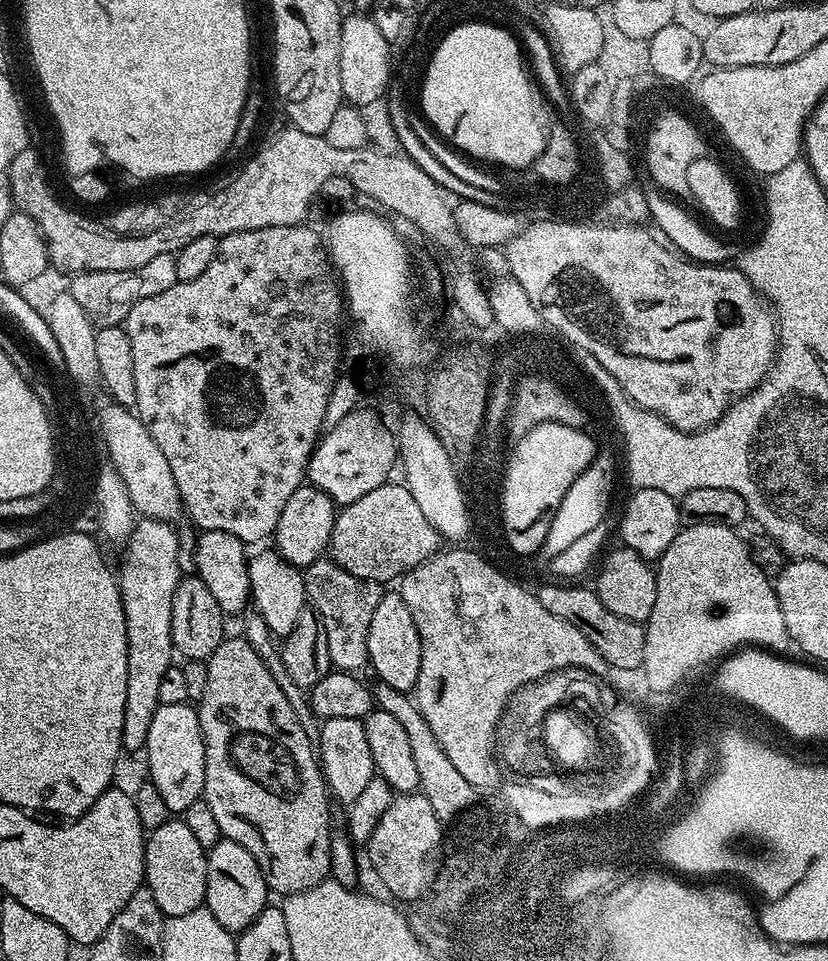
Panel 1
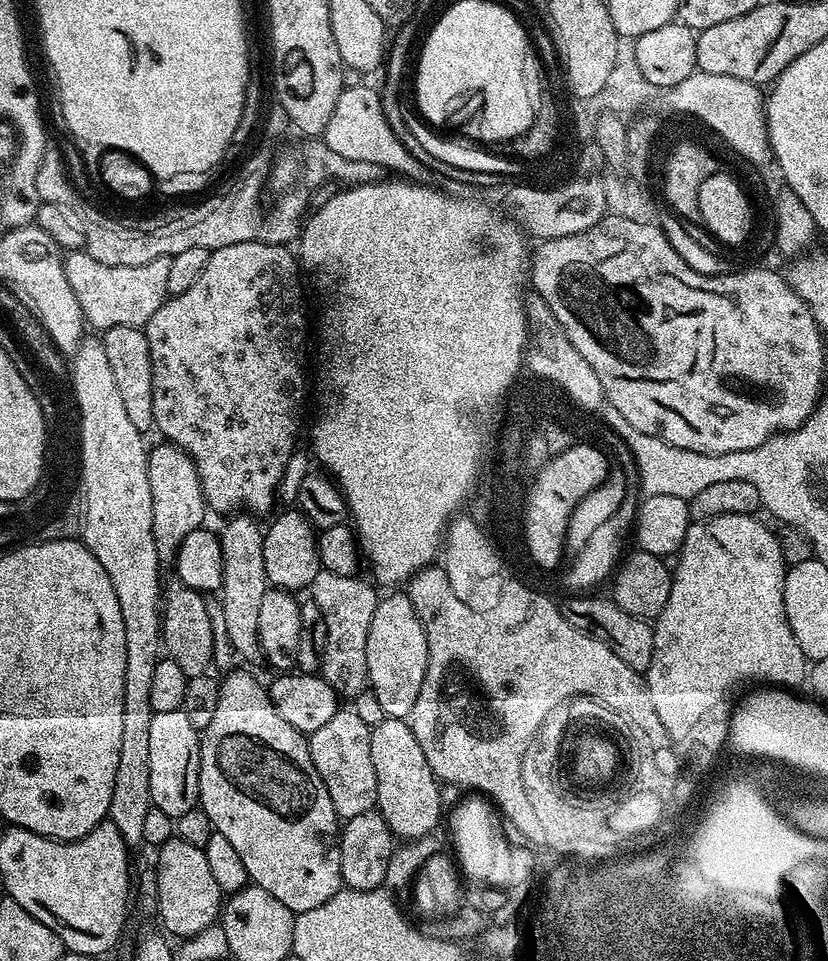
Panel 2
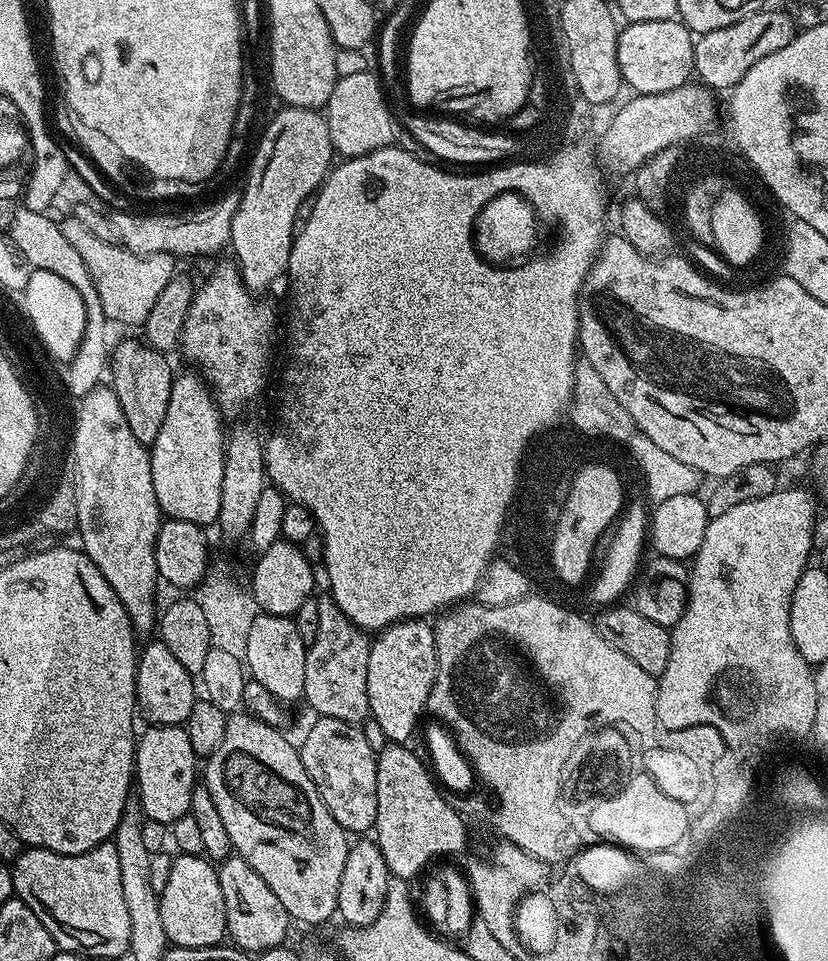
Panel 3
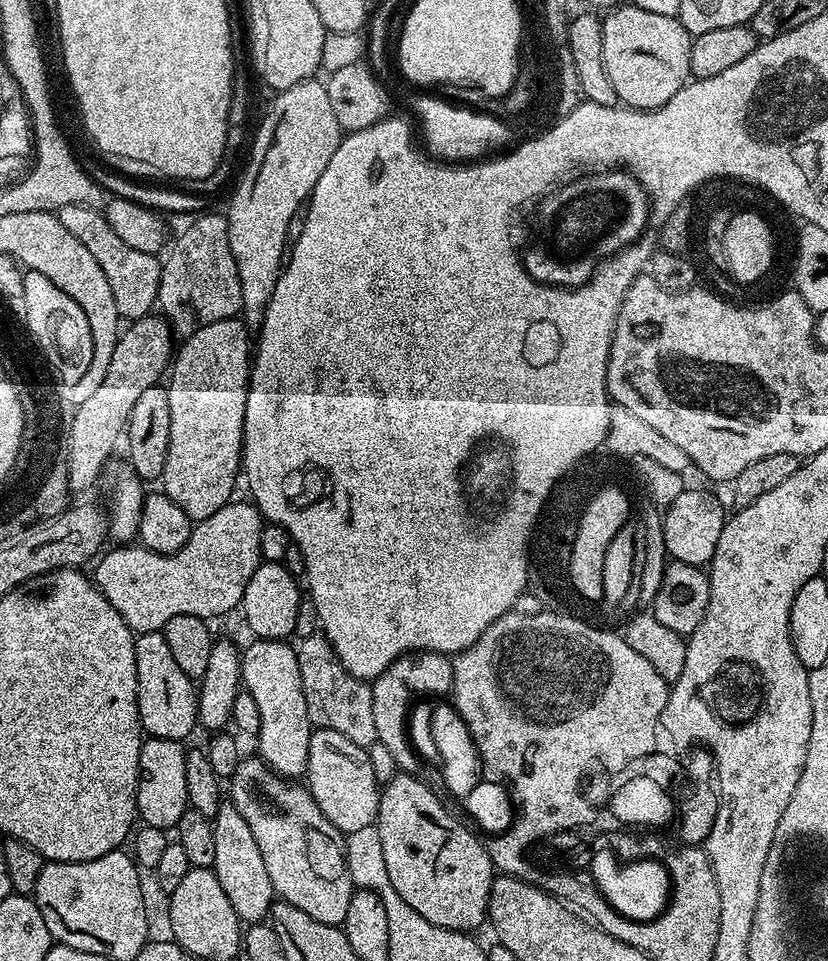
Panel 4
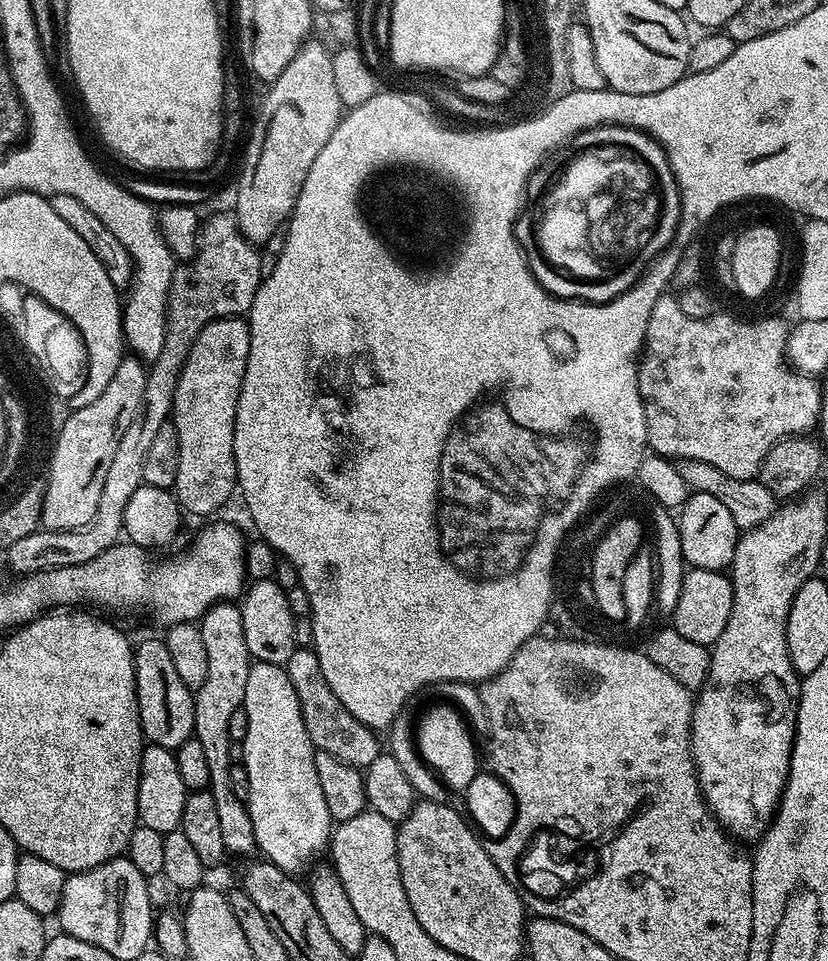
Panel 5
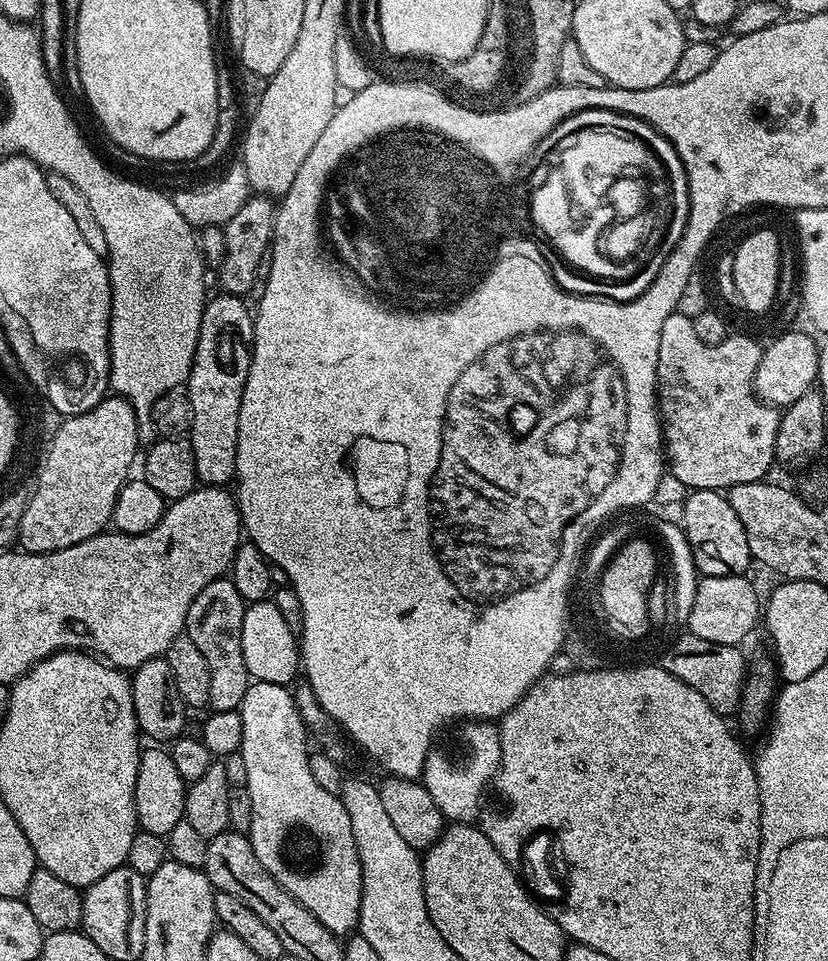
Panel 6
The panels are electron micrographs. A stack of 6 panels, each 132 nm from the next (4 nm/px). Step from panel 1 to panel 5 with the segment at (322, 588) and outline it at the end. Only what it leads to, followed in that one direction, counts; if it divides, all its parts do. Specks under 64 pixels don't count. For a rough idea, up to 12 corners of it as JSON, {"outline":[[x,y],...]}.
{"outline":[[311,647],[286,667],[306,734],[361,770],[379,735],[338,702]]}

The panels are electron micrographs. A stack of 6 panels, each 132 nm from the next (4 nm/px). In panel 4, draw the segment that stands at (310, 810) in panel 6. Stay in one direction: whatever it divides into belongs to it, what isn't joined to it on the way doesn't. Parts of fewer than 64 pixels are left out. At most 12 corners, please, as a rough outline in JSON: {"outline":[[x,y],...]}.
{"outline":[[288,640],[240,658],[254,694],[258,755],[285,778],[307,773],[314,725]]}

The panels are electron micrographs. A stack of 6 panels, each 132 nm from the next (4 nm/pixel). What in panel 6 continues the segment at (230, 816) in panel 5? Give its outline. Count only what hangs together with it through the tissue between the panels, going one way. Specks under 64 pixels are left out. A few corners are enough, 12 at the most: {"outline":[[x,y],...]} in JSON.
{"outline":[[230,578],[190,602],[184,632],[210,666],[208,708],[239,709],[246,602]]}

